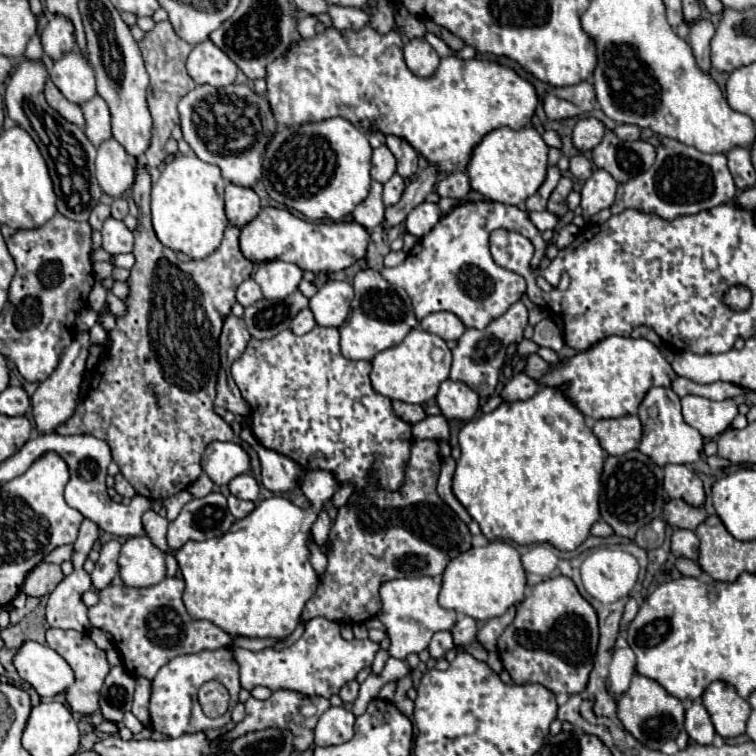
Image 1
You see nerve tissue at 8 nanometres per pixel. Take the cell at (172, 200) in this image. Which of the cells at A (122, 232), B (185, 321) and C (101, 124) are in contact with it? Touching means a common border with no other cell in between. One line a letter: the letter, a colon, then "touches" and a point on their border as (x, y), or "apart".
A: apart
B: touches (153, 227)
C: apart

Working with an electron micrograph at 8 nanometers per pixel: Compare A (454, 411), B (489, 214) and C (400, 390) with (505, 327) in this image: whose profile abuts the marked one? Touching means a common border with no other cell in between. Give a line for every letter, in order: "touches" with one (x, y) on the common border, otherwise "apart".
A: touches (468, 385)
B: touches (494, 318)
C: touches (451, 363)

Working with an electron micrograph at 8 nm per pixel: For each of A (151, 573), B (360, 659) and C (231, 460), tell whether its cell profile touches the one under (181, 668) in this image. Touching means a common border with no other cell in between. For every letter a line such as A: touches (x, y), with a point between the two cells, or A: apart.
A: apart
B: touches (236, 666)
C: apart

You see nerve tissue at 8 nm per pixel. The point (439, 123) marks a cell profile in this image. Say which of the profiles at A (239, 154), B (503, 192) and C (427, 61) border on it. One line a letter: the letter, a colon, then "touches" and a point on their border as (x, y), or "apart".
A: touches (271, 110)
B: touches (490, 132)
C: touches (411, 70)

